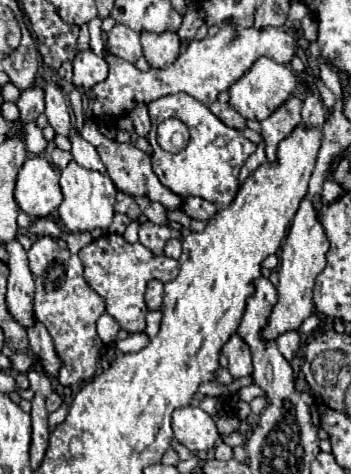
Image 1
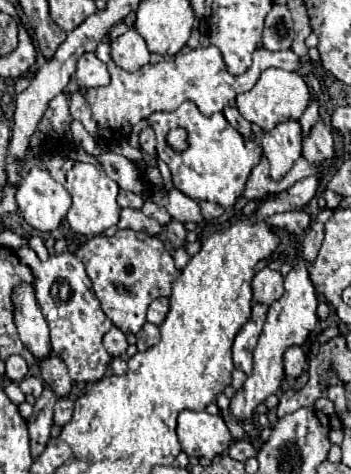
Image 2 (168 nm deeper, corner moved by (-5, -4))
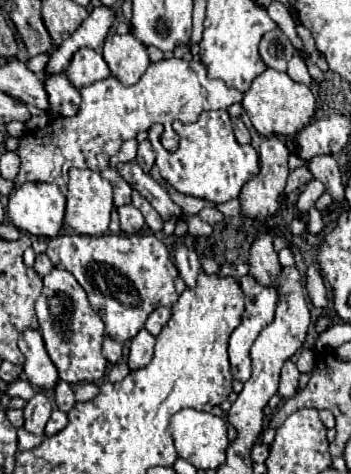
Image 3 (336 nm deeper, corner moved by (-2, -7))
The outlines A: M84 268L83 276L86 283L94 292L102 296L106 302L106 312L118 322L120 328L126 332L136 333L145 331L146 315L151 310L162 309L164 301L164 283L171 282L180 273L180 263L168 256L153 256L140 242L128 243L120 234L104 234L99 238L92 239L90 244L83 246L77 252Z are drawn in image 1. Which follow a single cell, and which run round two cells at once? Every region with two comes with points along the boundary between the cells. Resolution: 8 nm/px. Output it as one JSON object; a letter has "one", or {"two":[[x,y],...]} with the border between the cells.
{"A":{"two":[[163,283],[159,279],[151,279],[145,285],[144,301],[149,310]]}}

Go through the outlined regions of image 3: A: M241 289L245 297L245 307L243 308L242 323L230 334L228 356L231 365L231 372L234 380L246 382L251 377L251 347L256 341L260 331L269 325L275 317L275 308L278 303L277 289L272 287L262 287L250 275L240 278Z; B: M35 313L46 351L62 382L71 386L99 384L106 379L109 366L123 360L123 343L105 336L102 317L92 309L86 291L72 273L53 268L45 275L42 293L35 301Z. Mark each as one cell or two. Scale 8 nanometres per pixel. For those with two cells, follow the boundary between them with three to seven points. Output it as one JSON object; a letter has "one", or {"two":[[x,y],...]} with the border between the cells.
{"A":"one","B":{"two":[[105,336],[101,343],[101,353],[110,364]]}}

